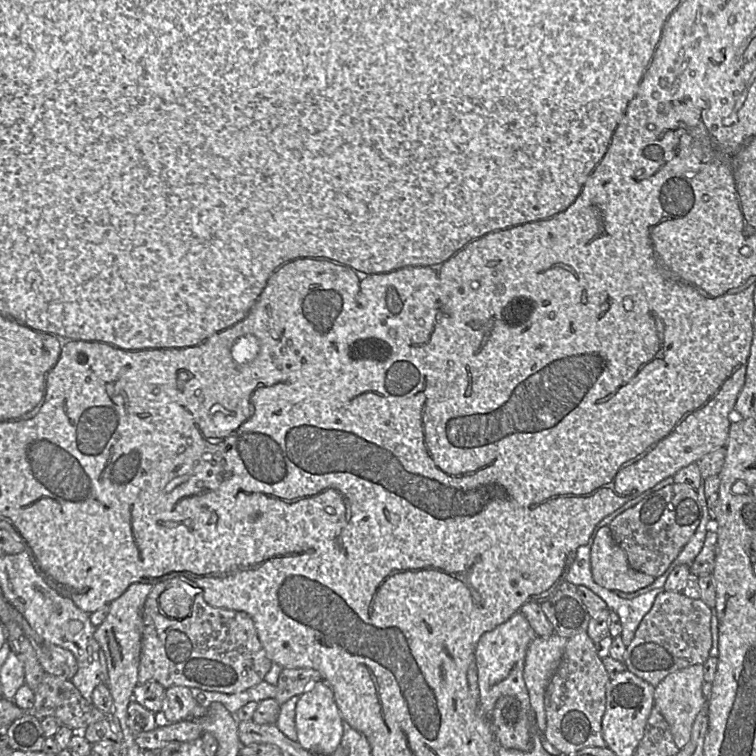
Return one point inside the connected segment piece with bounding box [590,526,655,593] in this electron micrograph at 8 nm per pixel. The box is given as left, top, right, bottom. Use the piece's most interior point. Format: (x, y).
(610, 568)

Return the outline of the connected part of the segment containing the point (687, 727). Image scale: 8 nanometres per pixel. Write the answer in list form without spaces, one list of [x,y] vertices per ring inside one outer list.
[[[696,664],[667,675],[654,688],[654,707],[666,719],[673,740],[680,750],[690,741],[693,723],[706,706],[707,699],[702,691],[703,683],[703,665]]]

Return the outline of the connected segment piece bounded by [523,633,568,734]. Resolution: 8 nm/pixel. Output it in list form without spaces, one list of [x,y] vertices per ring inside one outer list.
[[[557,633],[537,636],[526,653],[523,677],[535,716],[536,731],[541,734],[546,727],[545,691],[561,662],[567,641],[568,638]]]

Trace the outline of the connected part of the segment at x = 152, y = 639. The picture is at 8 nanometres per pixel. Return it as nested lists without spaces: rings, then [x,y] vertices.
[[[181,578],[153,586],[142,611],[139,684],[156,681],[166,689],[185,686],[235,694],[262,682],[271,666],[246,613],[209,605],[199,587]]]

